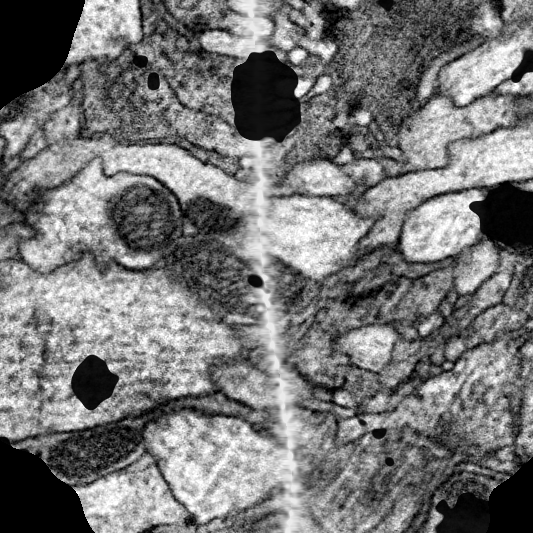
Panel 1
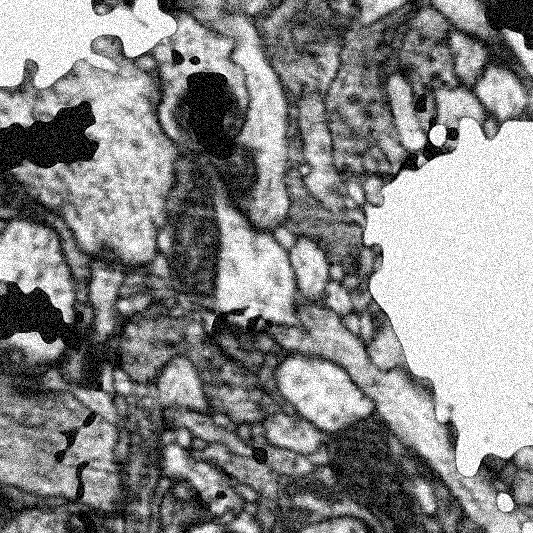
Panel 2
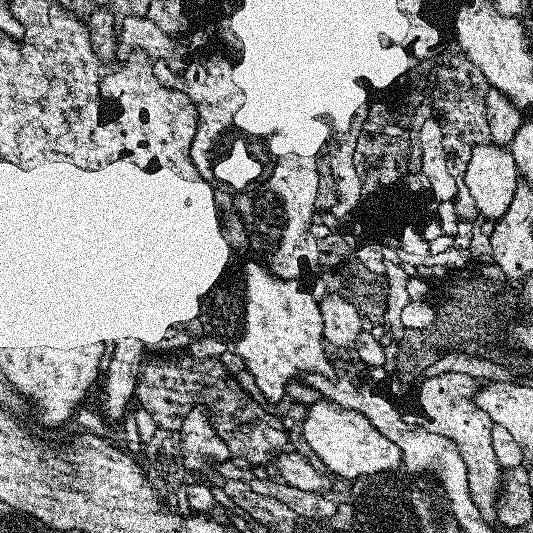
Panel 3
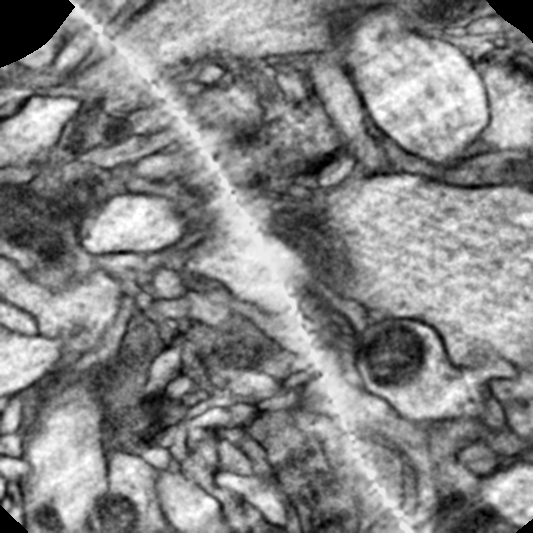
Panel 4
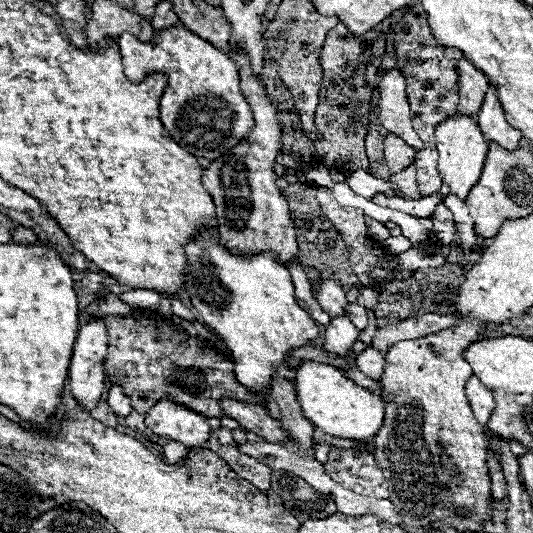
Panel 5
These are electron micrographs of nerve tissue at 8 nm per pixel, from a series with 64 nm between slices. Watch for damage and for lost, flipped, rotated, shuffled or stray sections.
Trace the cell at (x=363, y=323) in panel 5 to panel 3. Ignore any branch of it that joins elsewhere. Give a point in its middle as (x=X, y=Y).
(x=372, y=352)

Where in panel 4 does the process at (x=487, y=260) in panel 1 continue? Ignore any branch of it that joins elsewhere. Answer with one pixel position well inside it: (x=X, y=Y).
(x=167, y=166)

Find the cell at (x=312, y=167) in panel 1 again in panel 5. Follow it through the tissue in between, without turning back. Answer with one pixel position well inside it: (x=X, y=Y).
(x=332, y=299)

